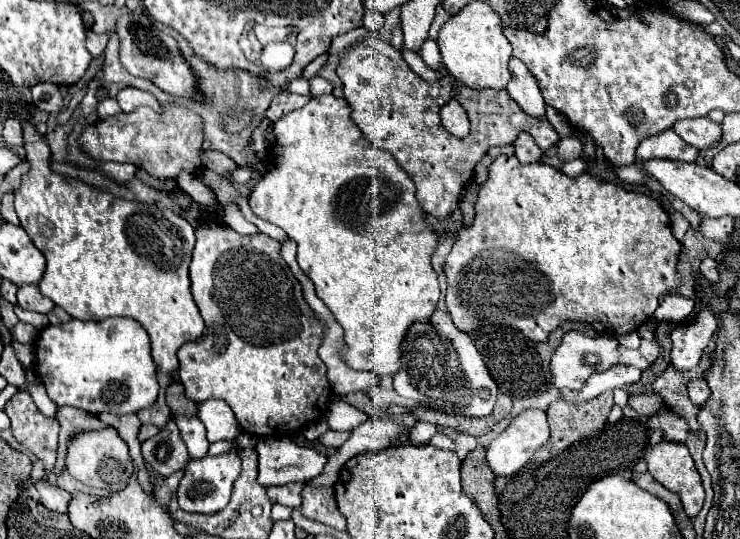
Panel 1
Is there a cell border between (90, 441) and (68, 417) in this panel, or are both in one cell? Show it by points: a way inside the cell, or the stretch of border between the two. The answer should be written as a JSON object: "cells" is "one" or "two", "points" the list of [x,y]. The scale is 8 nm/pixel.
{"cells":"two","points":[[67,470],[67,447],[71,439],[74,438],[74,436],[80,435],[82,432],[98,431],[109,427]]}

